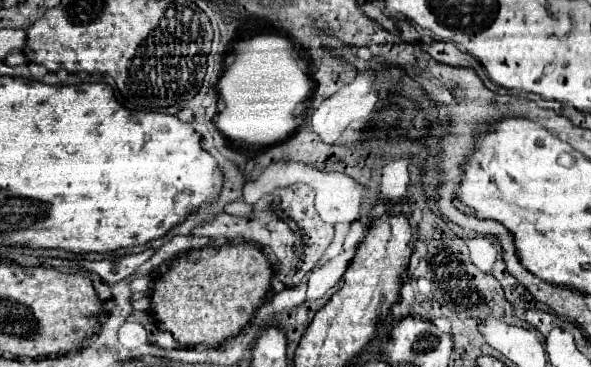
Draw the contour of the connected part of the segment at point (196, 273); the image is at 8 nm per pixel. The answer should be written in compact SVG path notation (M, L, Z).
M248 242L240 244L224 244L224 246L206 246L200 250L192 250L174 258L168 264L168 270L160 274L150 288L150 302L156 324L160 330L168 330L180 346L218 346L230 336L242 332L242 328L252 320L256 308L266 300L270 292L270 276L272 264L262 254L260 248Z

